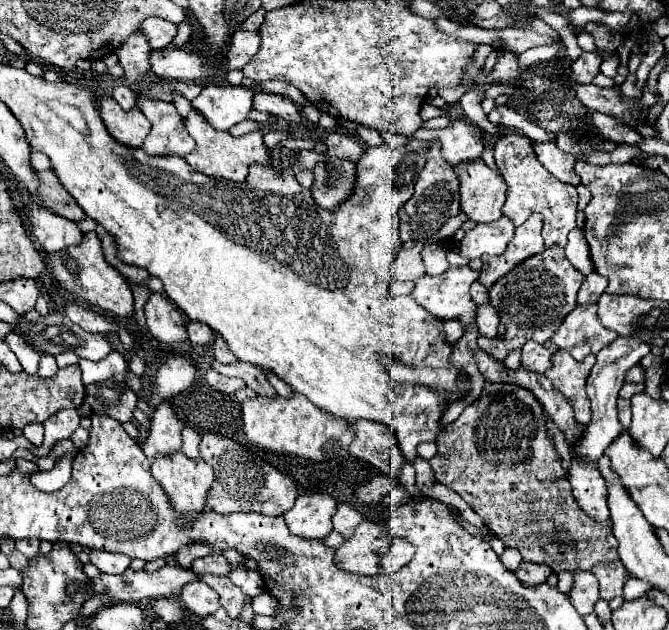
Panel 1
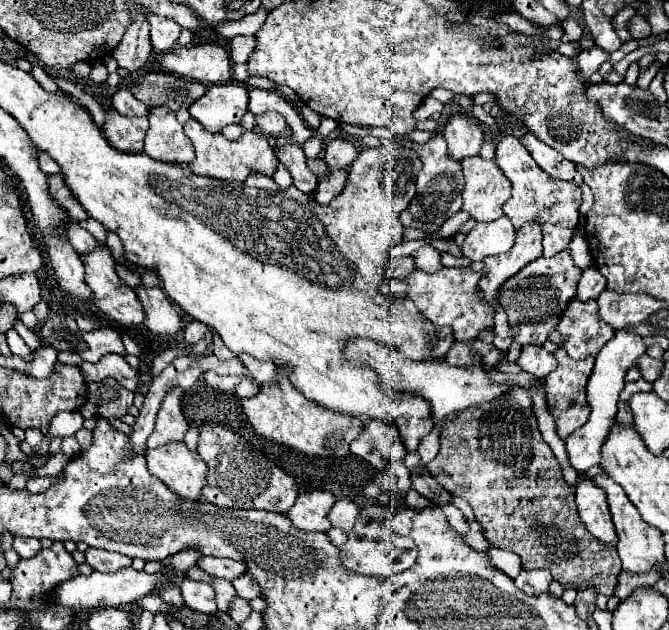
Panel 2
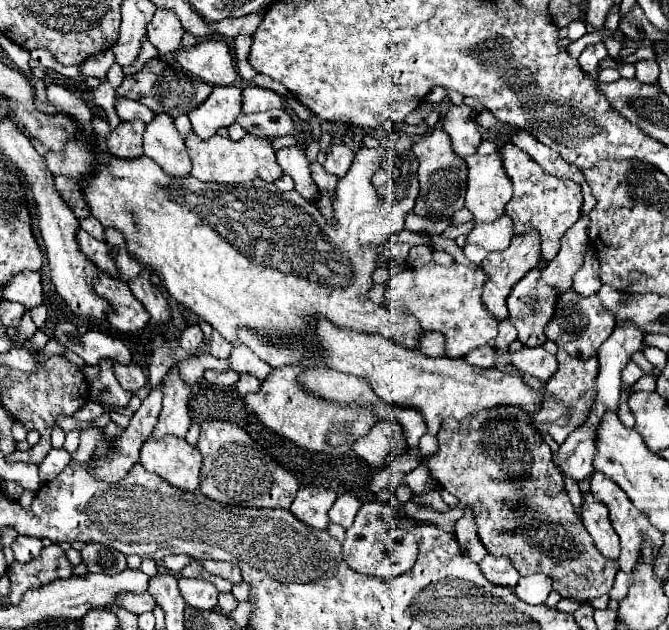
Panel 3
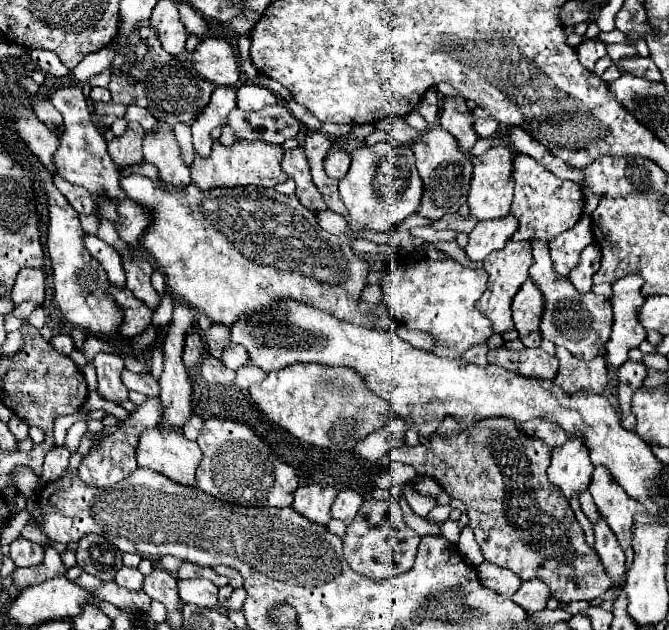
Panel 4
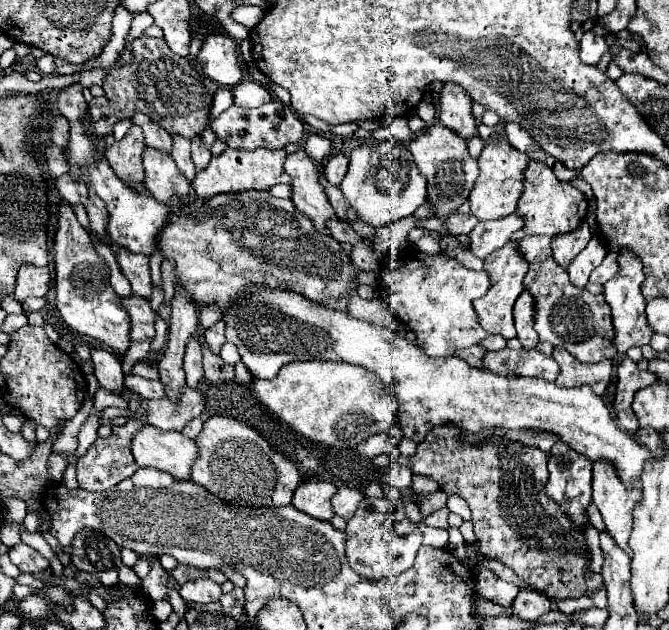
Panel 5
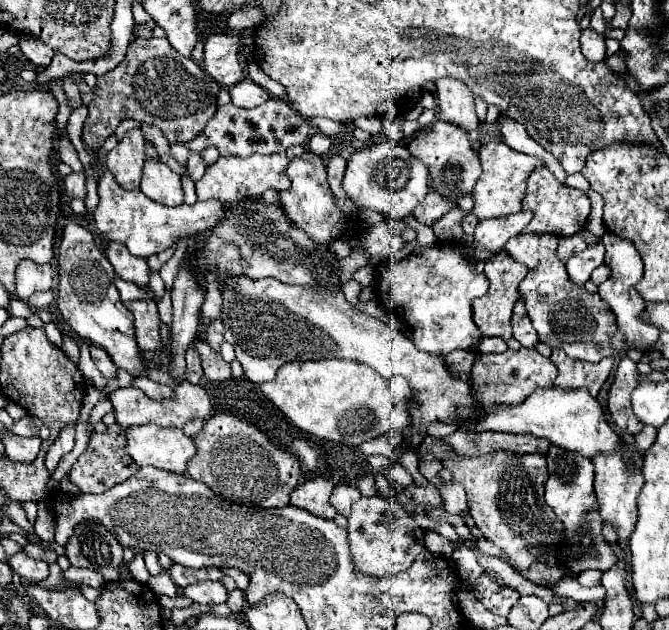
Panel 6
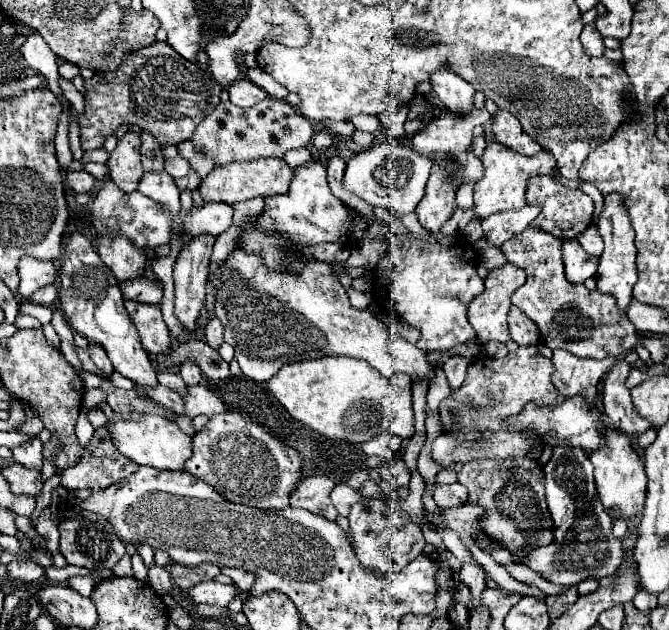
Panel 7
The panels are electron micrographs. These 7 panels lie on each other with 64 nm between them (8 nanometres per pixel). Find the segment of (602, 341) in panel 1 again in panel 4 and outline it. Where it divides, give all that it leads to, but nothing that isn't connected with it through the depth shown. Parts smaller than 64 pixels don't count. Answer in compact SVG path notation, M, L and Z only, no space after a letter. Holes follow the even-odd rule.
M532 240L532 256L534 264L530 268L530 276L534 282L538 282L542 294L546 294L546 314L540 322L542 338L554 342L556 346L568 348L570 354L580 360L592 360L602 354L604 344L612 332L612 304L606 302L606 298L598 298L596 294L580 294L574 290L568 278L556 276L546 242Z

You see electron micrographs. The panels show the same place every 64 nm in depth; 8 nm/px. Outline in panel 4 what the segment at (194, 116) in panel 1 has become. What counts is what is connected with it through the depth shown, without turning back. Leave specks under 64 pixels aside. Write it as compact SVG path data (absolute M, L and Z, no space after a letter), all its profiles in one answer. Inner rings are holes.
M220 140L212 142L212 152L208 158L194 154L194 162L192 162L192 182L202 188L202 190L210 190L214 186L276 186L278 182L288 180L288 176L282 172L280 168L280 158L282 158L282 148L270 142L236 142L232 146L222 144Z

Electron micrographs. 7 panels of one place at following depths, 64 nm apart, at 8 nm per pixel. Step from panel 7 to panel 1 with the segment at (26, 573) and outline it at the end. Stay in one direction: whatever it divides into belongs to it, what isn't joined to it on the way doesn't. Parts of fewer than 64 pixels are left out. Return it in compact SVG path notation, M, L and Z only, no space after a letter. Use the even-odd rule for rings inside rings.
M26 538L26 540L16 540L16 550L20 550L24 556L34 558L38 554L40 540L38 538Z

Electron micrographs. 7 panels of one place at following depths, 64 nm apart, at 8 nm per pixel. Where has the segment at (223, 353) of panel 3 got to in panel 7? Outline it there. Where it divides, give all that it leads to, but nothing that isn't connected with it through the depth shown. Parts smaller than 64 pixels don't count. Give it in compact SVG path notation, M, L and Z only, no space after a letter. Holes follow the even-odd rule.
M212 318L212 320L206 324L206 342L208 342L210 348L214 348L214 350L220 348L220 344L224 342L224 340L222 340L222 332L224 332L224 328L222 328L222 324L220 324L218 318Z

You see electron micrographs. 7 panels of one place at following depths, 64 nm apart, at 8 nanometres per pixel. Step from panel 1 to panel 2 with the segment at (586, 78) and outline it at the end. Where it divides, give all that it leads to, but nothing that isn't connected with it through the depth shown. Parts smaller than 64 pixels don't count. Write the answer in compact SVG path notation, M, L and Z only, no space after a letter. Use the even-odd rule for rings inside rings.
M590 48L590 50L582 50L578 56L576 56L576 66L578 66L578 74L588 80L594 72L598 72L600 64L608 60L608 52L600 50L600 48Z

